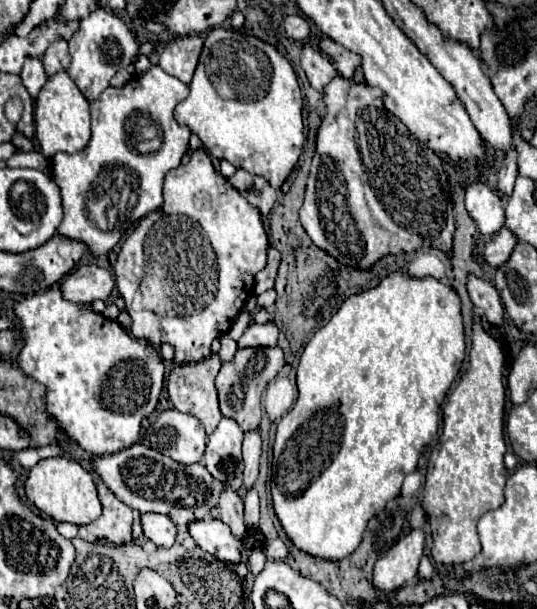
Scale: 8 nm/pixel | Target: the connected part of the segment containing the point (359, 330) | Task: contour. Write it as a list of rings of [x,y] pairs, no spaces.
[[[402,272],[390,274],[386,280],[380,282],[380,286],[376,286],[372,290],[350,296],[342,304],[342,308],[332,316],[332,320],[314,334],[314,338],[306,344],[300,364],[298,364],[298,380],[296,380],[298,382],[298,400],[296,400],[294,408],[286,416],[282,416],[282,420],[278,422],[274,448],[272,448],[274,456],[272,456],[270,490],[272,490],[274,512],[282,524],[288,540],[298,550],[302,550],[304,554],[314,556],[314,558],[338,562],[338,560],[350,556],[358,548],[358,544],[362,542],[362,534],[366,530],[368,520],[372,516],[376,516],[378,512],[382,512],[386,508],[386,504],[400,494],[404,476],[416,470],[418,458],[422,456],[424,448],[436,438],[438,422],[440,422],[440,404],[444,402],[448,388],[452,386],[452,382],[456,380],[456,374],[462,368],[464,350],[466,350],[466,342],[464,342],[464,324],[462,324],[458,294],[454,290],[450,290],[448,286],[444,286],[440,280],[408,278]]]

